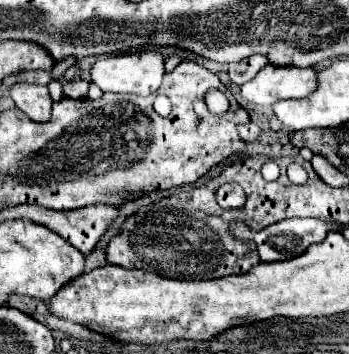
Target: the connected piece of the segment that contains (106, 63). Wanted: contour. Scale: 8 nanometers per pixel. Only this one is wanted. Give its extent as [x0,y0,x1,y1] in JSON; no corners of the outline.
[90,52,164,96]

